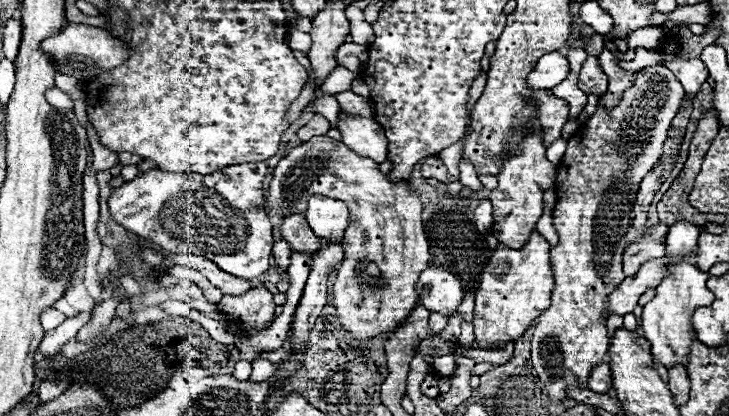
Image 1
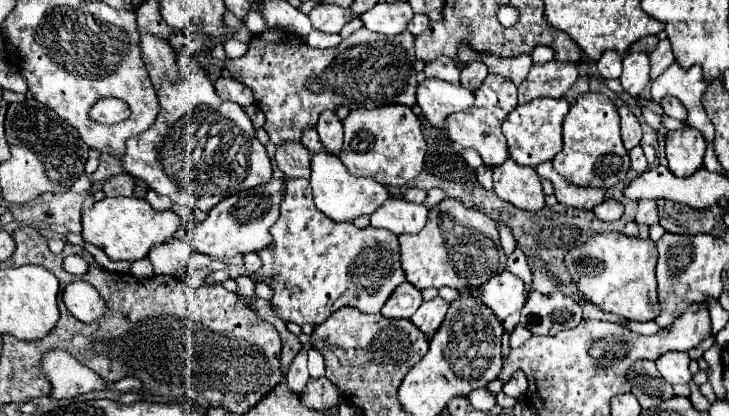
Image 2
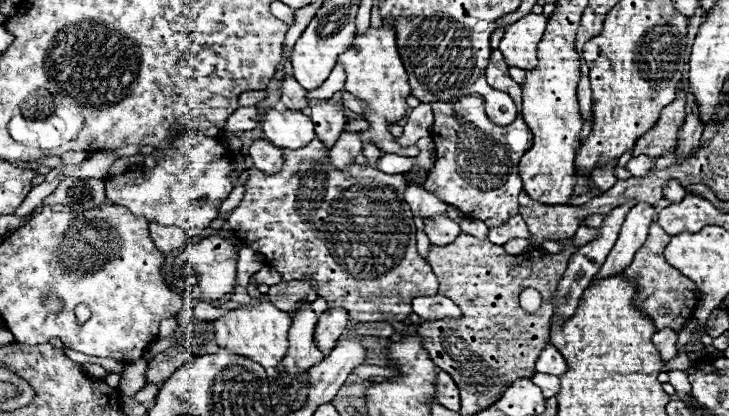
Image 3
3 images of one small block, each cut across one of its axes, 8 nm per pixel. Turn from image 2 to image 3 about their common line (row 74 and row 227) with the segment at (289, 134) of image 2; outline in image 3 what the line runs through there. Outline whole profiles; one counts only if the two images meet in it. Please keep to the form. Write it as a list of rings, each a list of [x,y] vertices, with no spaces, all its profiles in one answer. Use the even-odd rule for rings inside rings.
[[[316,138],[308,146],[304,146],[304,148],[298,148],[298,150],[282,150],[282,152],[284,152],[284,168],[282,168],[282,172],[278,172],[274,176],[266,176],[264,172],[260,172],[256,168],[250,170],[250,176],[248,176],[248,182],[246,182],[244,200],[240,202],[240,206],[228,218],[230,230],[234,230],[236,234],[240,234],[238,238],[242,238],[242,244],[246,244],[252,250],[264,254],[266,260],[268,260],[268,264],[276,272],[280,272],[282,280],[310,278],[310,282],[314,284],[316,294],[322,296],[322,298],[326,298],[328,308],[334,308],[336,302],[342,302],[342,304],[338,304],[338,308],[346,308],[348,320],[352,320],[352,322],[376,322],[376,320],[364,320],[362,316],[358,316],[358,314],[364,314],[364,312],[368,312],[368,314],[382,314],[380,320],[392,318],[392,320],[402,322],[410,314],[410,304],[412,304],[414,296],[434,296],[434,292],[438,292],[438,278],[434,276],[430,264],[426,264],[418,256],[418,252],[416,252],[416,226],[414,226],[412,212],[410,212],[408,204],[402,200],[402,192],[406,190],[406,178],[402,174],[388,174],[386,176],[380,170],[374,170],[370,166],[358,166],[358,164],[350,164],[348,170],[338,172],[328,162],[328,150]]]

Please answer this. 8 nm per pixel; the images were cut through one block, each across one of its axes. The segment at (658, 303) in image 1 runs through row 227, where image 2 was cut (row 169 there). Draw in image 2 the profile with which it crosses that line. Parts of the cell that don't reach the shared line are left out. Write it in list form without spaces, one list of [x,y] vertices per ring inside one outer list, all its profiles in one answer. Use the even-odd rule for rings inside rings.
[[[694,128],[670,130],[666,134],[668,168],[680,178],[690,176],[698,168],[702,168],[704,152],[706,152],[706,140],[702,132]]]

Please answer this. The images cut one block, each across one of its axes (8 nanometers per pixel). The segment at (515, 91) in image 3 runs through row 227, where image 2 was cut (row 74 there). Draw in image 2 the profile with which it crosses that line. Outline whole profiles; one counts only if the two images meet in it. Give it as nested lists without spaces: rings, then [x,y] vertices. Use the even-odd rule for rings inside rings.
[[[488,74],[482,86],[474,92],[474,98],[476,98],[474,106],[470,106],[466,112],[456,112],[446,118],[446,128],[448,128],[450,138],[464,148],[474,148],[482,156],[484,164],[490,168],[504,164],[510,158],[510,152],[508,152],[508,144],[506,144],[506,138],[502,136],[500,126],[504,118],[518,104],[516,96],[518,96],[518,88],[510,78],[504,78],[500,74]]]

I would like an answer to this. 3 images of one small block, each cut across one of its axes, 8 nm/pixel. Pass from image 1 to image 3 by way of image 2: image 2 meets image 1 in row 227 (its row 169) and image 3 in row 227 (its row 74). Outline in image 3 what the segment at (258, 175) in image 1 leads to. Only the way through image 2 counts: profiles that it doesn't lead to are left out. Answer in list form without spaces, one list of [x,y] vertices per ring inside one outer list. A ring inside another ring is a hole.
[[[186,132],[172,148],[164,152],[156,168],[131,170],[126,176],[106,180],[106,196],[112,204],[130,208],[136,216],[144,216],[160,226],[180,226],[188,236],[200,236],[212,220],[218,218],[222,202],[232,192],[230,180],[232,162],[228,150],[220,146],[218,138],[208,138],[202,132]]]

